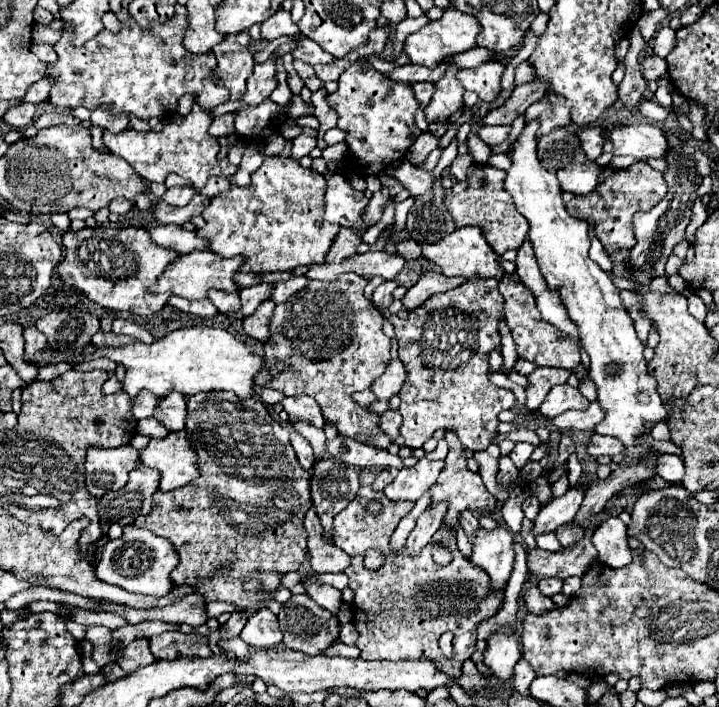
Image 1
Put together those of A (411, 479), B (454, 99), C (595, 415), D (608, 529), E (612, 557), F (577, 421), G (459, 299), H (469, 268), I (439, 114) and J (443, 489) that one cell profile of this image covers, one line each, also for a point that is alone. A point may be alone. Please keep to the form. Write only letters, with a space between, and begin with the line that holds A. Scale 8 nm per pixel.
A
B I
C F
D E
G
H
J

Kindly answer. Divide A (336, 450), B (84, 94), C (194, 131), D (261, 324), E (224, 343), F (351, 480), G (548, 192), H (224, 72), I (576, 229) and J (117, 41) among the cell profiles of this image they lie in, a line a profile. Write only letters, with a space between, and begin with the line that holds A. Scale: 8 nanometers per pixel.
A
B J
C
D
E
F
G I
H

